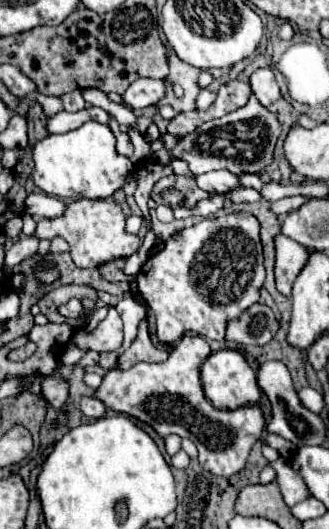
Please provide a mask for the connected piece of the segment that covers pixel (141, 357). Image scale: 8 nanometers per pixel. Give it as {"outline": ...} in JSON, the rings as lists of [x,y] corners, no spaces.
{"outline":[[[141,321],[139,323],[139,331],[137,331],[137,337],[135,341],[131,343],[131,347],[119,357],[119,369],[129,369],[141,361],[147,361],[147,363],[157,363],[157,361],[165,361],[169,357],[167,349],[163,347],[157,347],[153,345],[151,337],[149,337],[149,331],[147,331],[147,321]]]}

